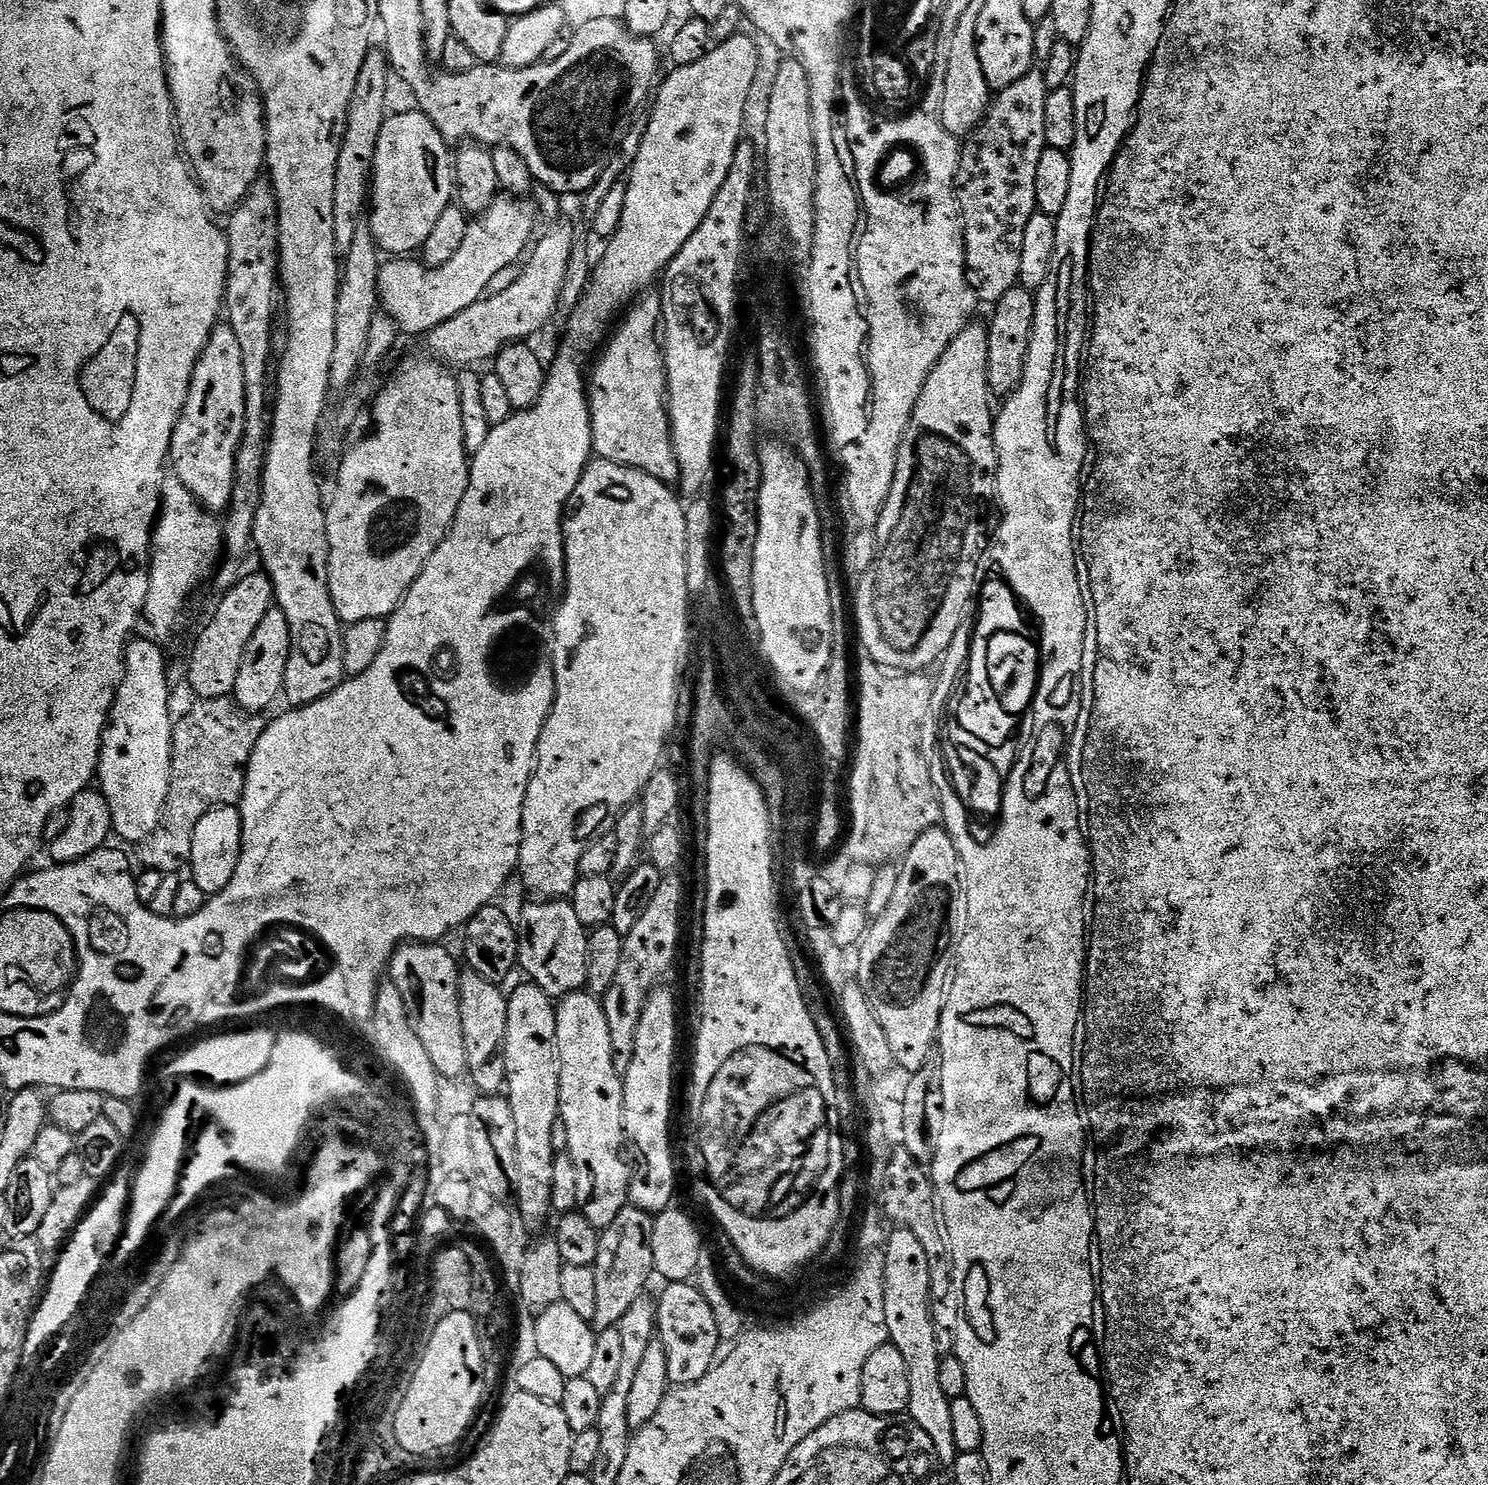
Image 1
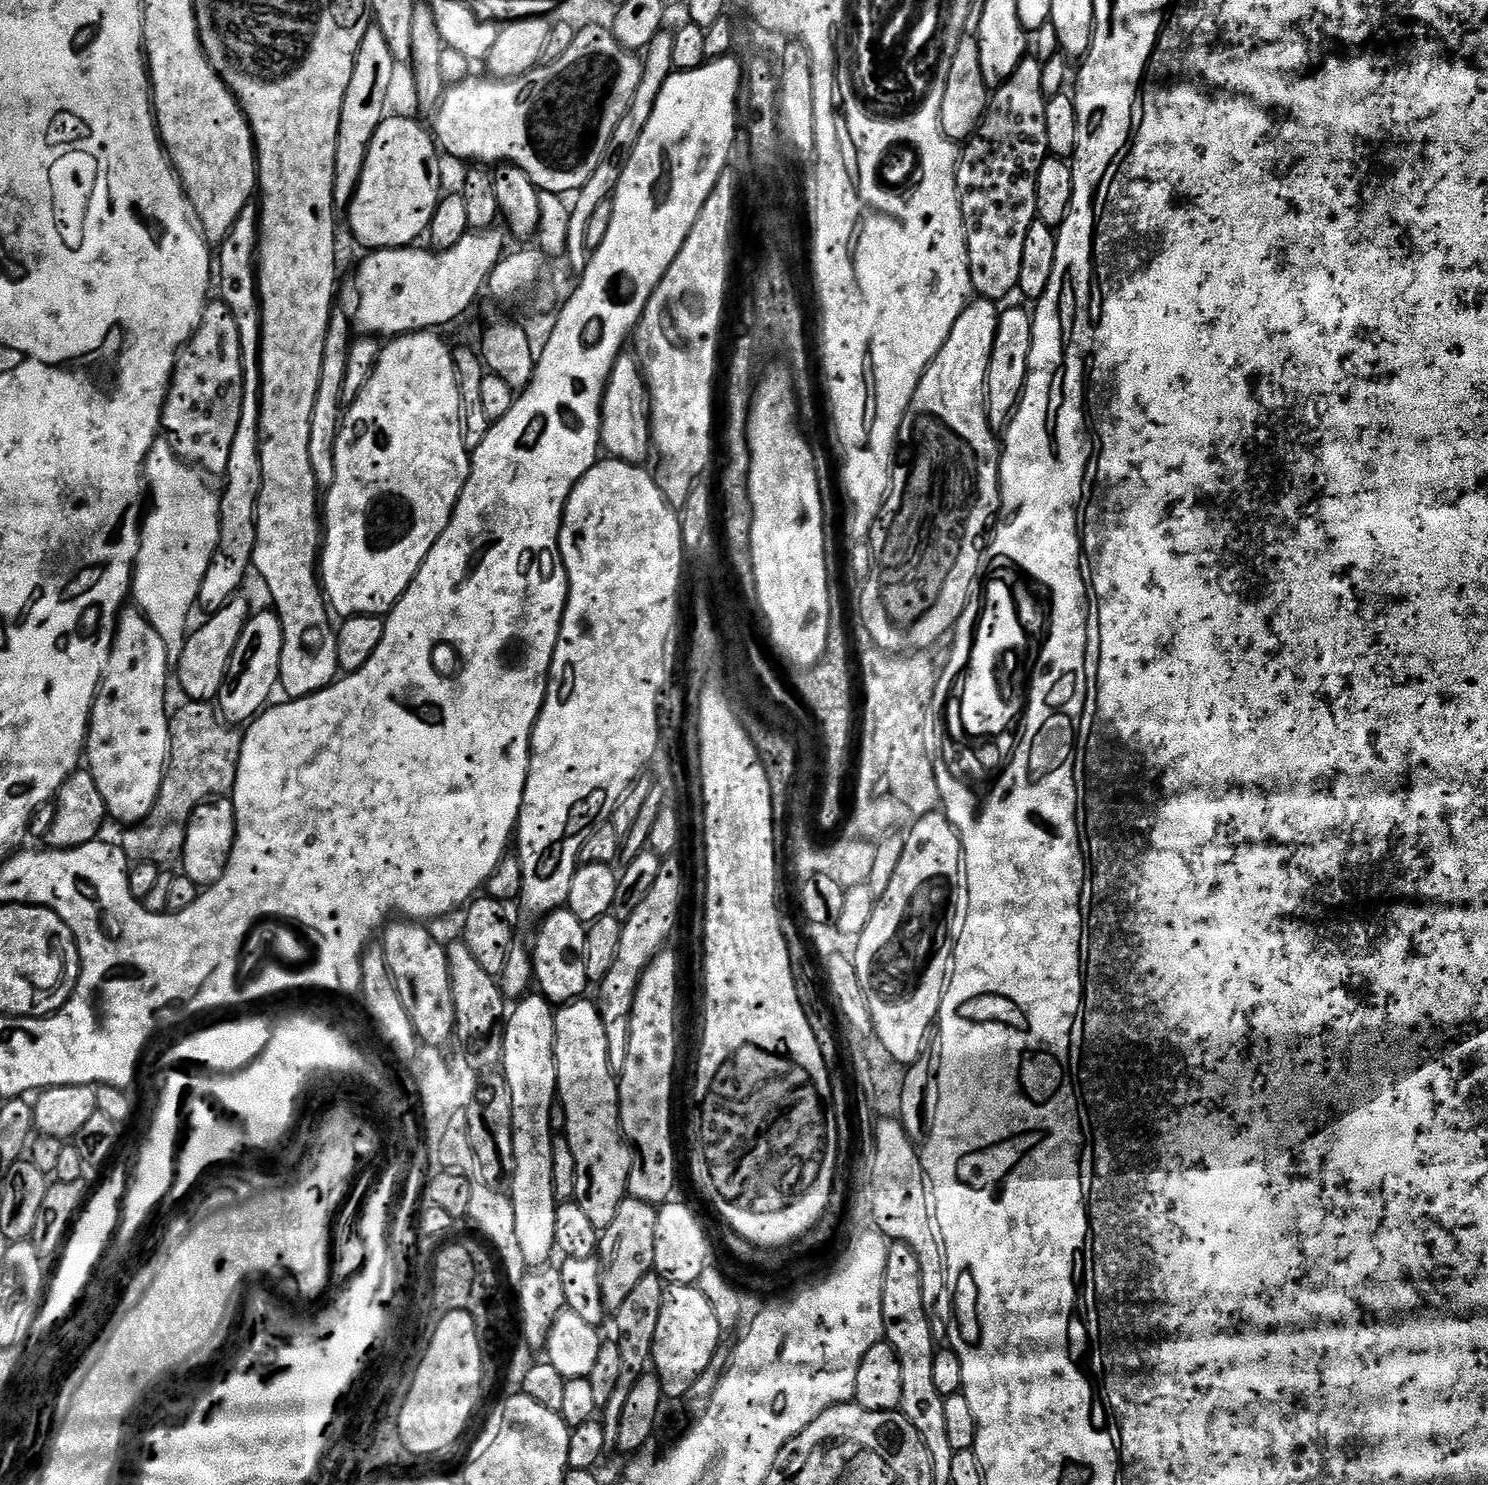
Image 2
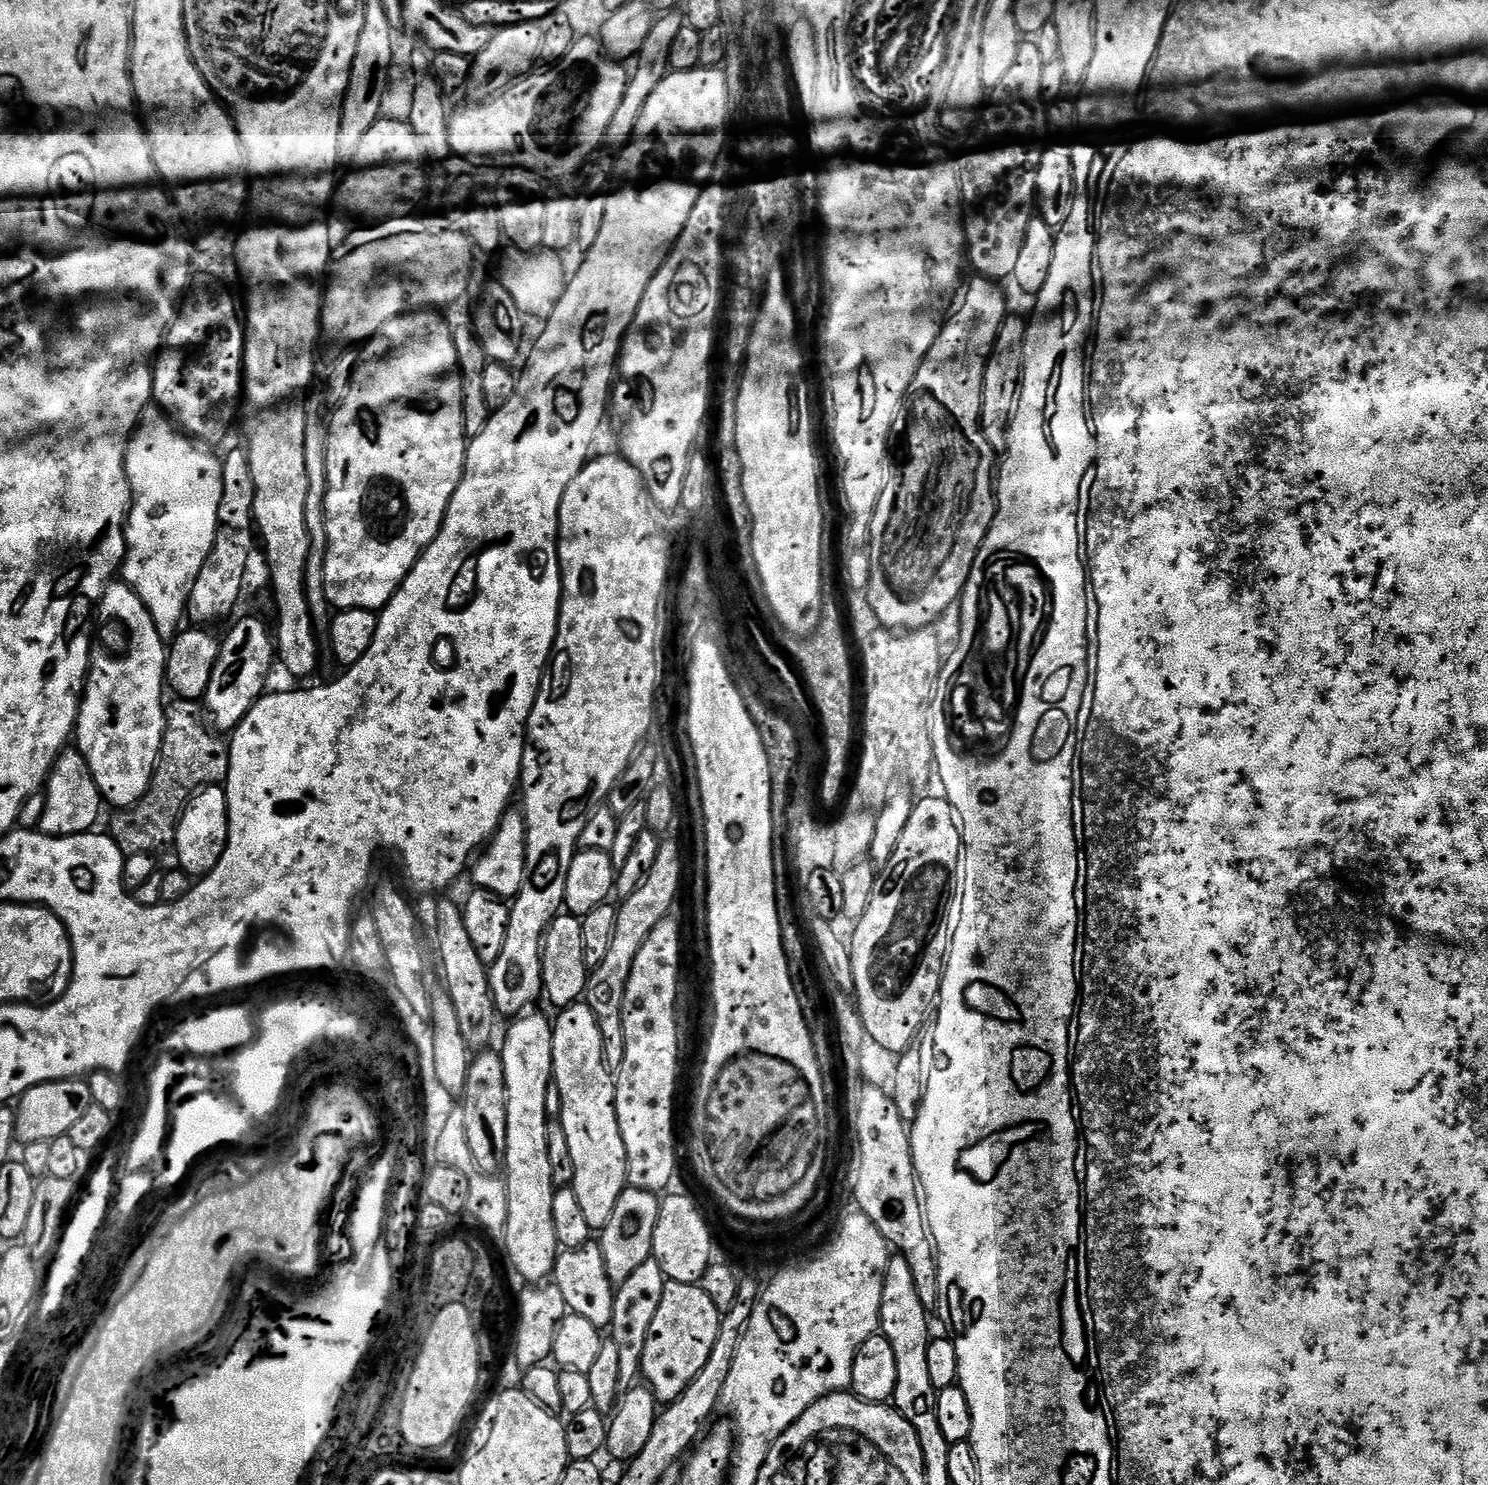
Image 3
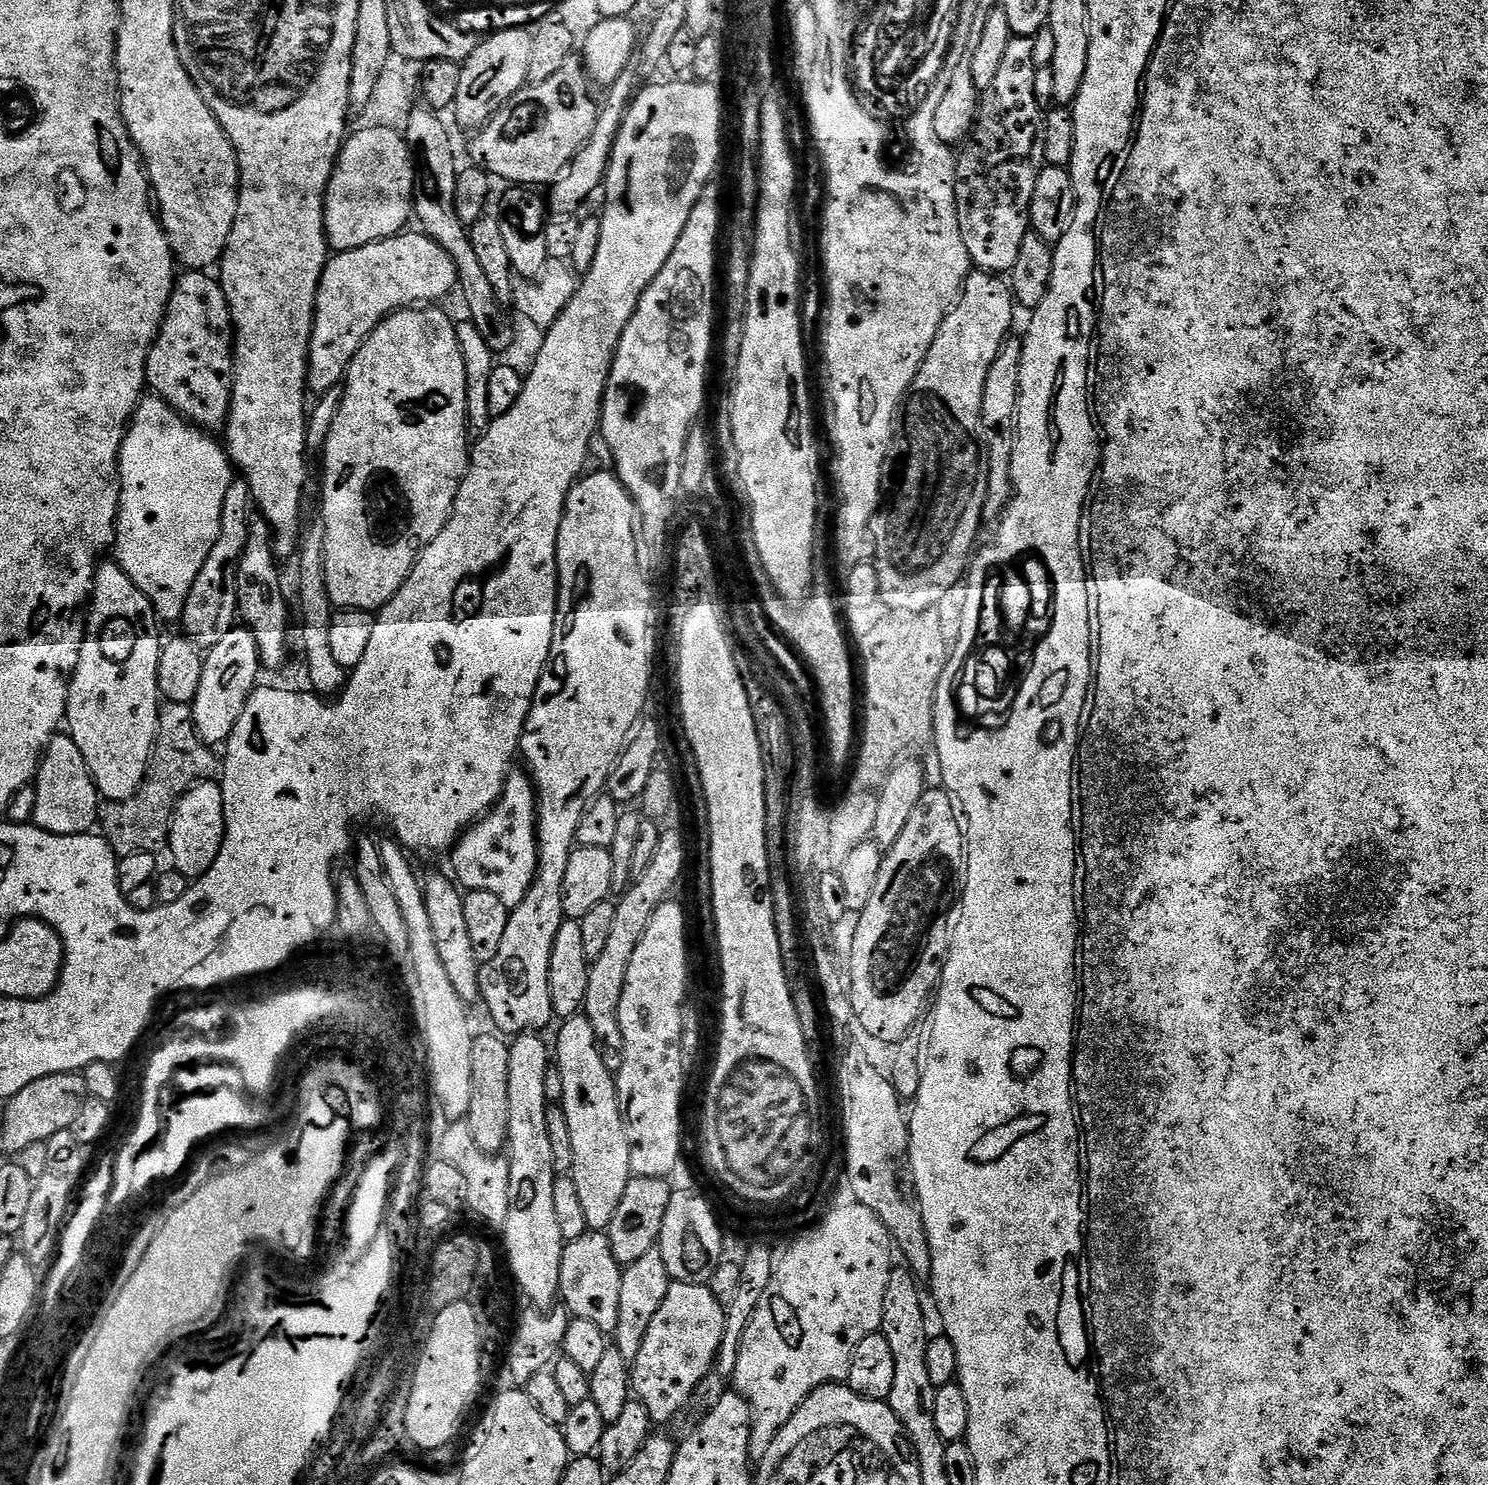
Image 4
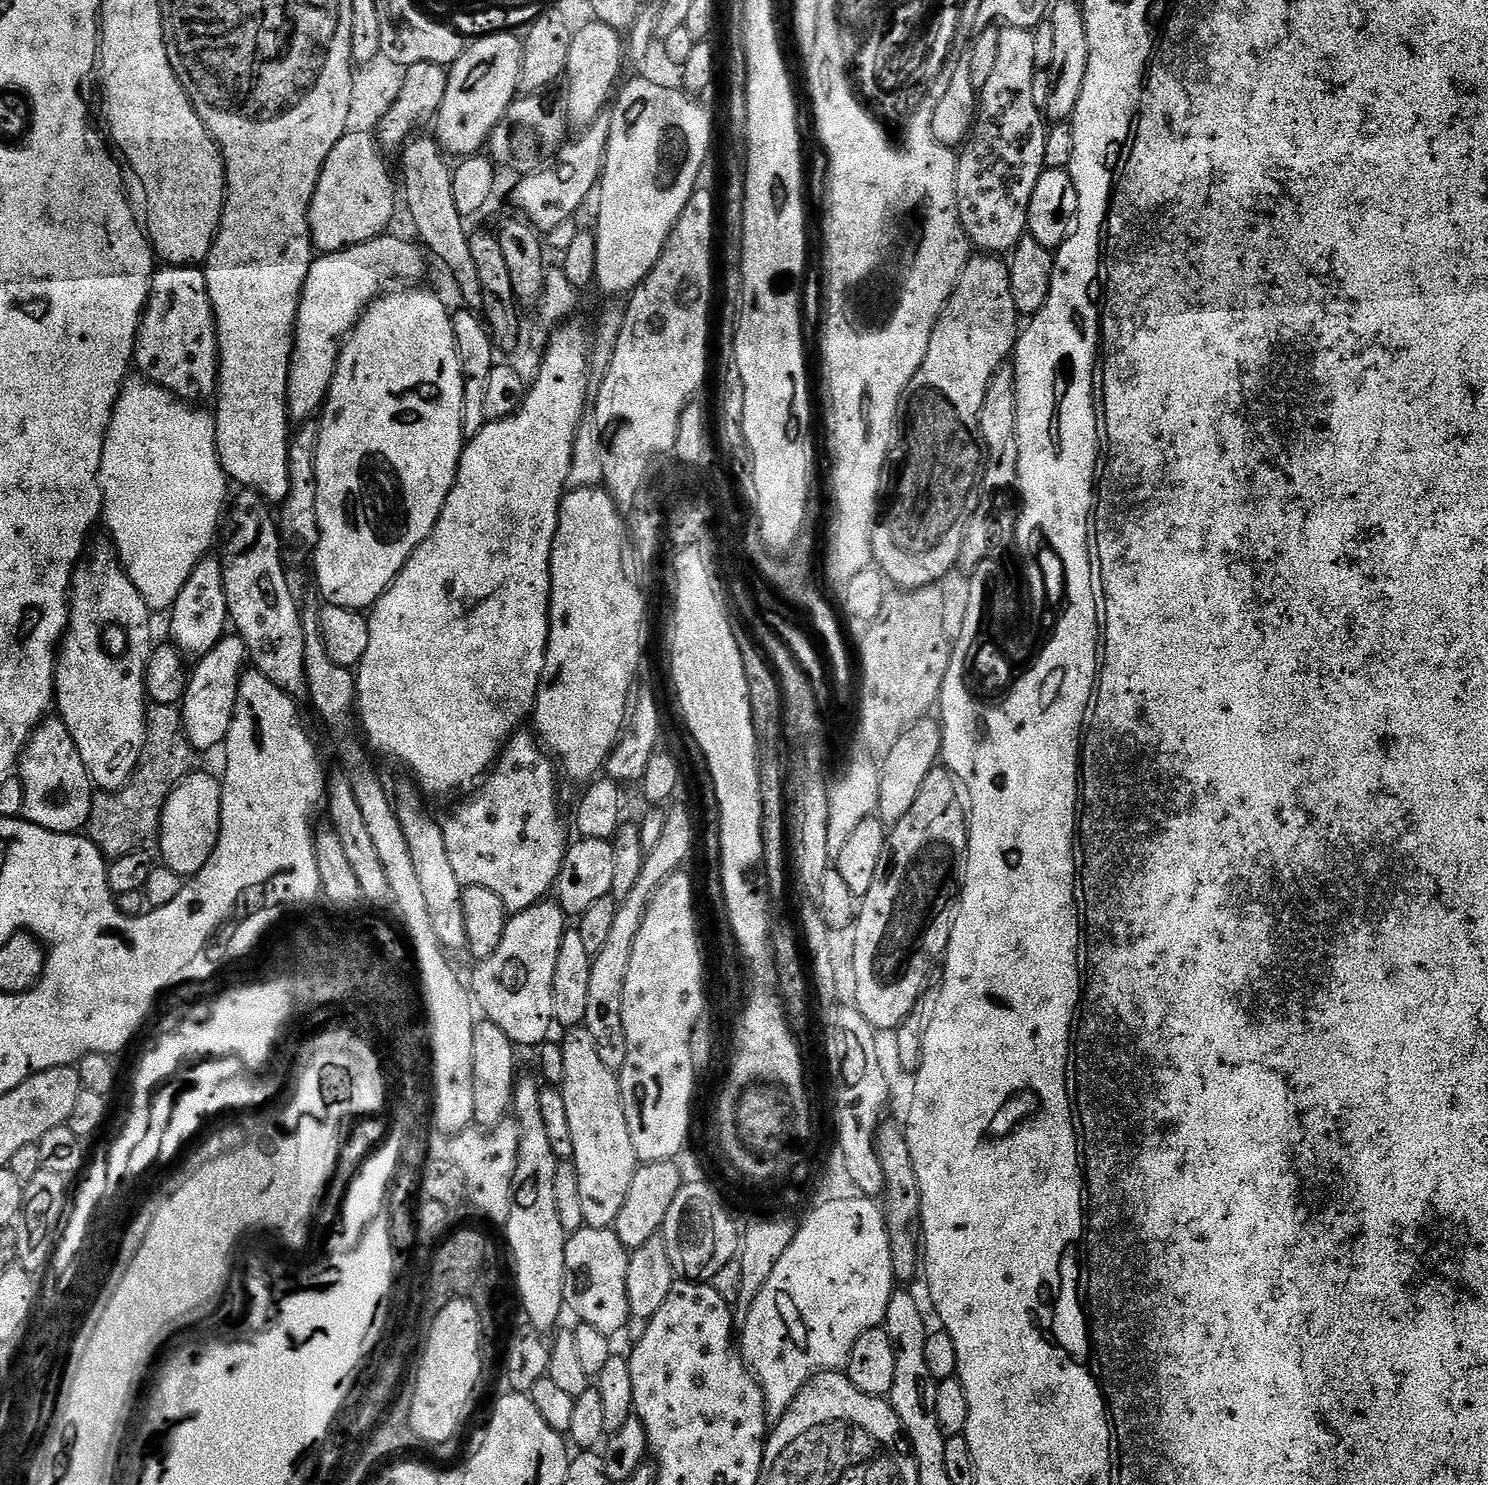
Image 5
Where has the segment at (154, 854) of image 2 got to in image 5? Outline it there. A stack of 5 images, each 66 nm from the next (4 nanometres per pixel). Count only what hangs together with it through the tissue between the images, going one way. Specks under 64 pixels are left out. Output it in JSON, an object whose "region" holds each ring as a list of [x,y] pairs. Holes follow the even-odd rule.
{"region":[[[152,704],[148,709],[148,738],[139,753],[138,767],[132,783],[127,784],[118,792],[97,791],[92,797],[92,813],[88,819],[86,832],[92,841],[99,846],[105,857],[125,856],[143,849],[145,846],[157,843],[164,807],[172,791],[197,767],[196,759],[198,759],[198,753],[184,732],[181,709],[175,704]]]}

